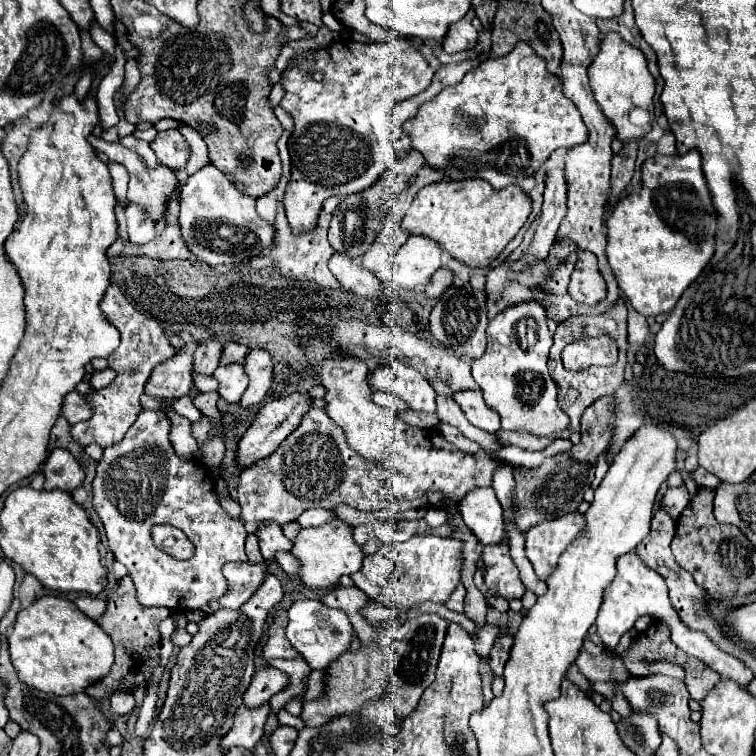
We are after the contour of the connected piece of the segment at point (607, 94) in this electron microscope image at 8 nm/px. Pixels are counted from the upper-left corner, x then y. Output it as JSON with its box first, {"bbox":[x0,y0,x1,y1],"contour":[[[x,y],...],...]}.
{"bbox":[588,31,656,143],"contour":[[[614,31],[600,35],[600,51],[588,67],[588,79],[594,99],[602,107],[604,115],[610,121],[614,121],[614,127],[618,131],[616,135],[622,143],[630,139],[640,139],[652,129],[652,121],[654,121],[652,97],[656,91],[656,81],[648,71],[644,53],[638,47],[628,45]]]}

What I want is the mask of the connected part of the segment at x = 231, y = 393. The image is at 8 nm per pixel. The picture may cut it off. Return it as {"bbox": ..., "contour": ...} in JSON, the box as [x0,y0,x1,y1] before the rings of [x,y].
{"bbox":[214,363,248,403],"contour":[[[232,363],[232,365],[220,365],[214,371],[214,377],[220,383],[220,395],[228,401],[228,403],[238,403],[242,393],[248,387],[248,375],[244,371],[244,365],[240,363]]]}

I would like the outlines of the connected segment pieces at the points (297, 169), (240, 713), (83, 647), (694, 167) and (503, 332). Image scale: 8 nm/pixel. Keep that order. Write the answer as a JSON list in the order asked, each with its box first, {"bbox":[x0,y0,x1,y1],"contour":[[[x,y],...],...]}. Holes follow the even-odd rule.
[{"bbox":[282,37,434,233],"contour":[[[404,37],[384,41],[384,43],[360,43],[360,41],[336,41],[324,49],[304,51],[296,55],[296,65],[288,65],[282,73],[282,87],[284,87],[284,99],[282,109],[292,115],[294,119],[294,131],[288,139],[290,159],[292,159],[292,179],[284,193],[284,209],[286,217],[294,229],[294,233],[308,231],[316,225],[318,213],[322,209],[324,199],[338,195],[346,197],[350,193],[358,193],[366,187],[370,187],[384,167],[374,161],[372,155],[372,135],[366,131],[370,129],[377,133],[377,141],[394,143],[395,153],[400,137],[408,139],[408,147],[411,149],[409,136],[404,133],[402,127],[386,125],[392,117],[394,106],[389,101],[402,101],[406,97],[422,93],[432,83],[434,71],[430,69],[428,61],[422,57],[422,53],[412,45],[412,41],[406,41]],[[383,132],[393,132],[392,139]]]},{"bbox":[222,705,270,749],"contour":[[[240,705],[234,715],[234,725],[228,731],[228,735],[222,741],[222,749],[228,749],[230,745],[240,745],[246,749],[254,749],[254,745],[264,735],[264,723],[270,713],[270,705],[260,705],[254,709],[248,709],[246,705]]]},{"bbox":[8,595,114,695],"contour":[[[56,595],[40,597],[22,609],[16,617],[8,643],[18,679],[32,689],[54,695],[74,695],[86,691],[92,683],[102,681],[114,663],[112,639],[72,601]]]},{"bbox":[606,153,716,315],"contour":[[[700,153],[654,155],[642,165],[642,189],[618,201],[606,219],[606,257],[624,301],[640,315],[670,313],[714,253],[716,213],[704,185]]]},{"bbox":[472,301,568,437],"contour":[[[524,301],[504,309],[494,319],[490,319],[486,335],[488,347],[486,353],[472,363],[472,377],[482,387],[486,405],[500,415],[502,429],[526,429],[532,431],[536,437],[546,437],[550,433],[564,431],[568,427],[568,417],[564,417],[564,411],[558,407],[556,385],[548,373],[548,353],[552,347],[552,335],[548,331],[546,313],[540,303]]]}]

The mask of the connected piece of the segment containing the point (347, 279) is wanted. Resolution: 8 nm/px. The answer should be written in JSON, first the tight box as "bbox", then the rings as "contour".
{"bbox":[328,251,380,297],"contour":[[[334,251],[328,261],[328,267],[344,289],[356,295],[366,295],[366,297],[378,295],[376,287],[380,287],[380,281],[374,277],[374,273],[370,273],[358,261],[346,257],[344,253]]]}

